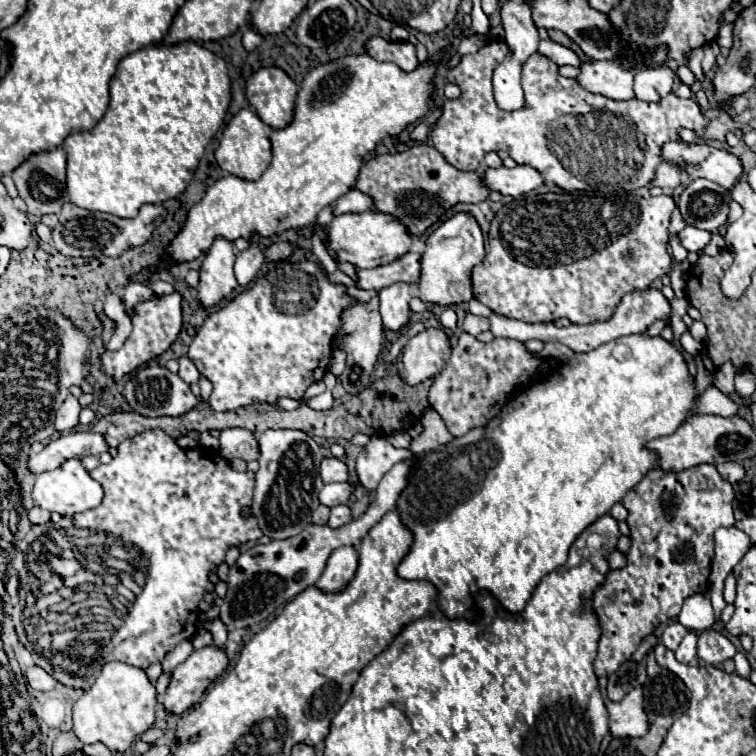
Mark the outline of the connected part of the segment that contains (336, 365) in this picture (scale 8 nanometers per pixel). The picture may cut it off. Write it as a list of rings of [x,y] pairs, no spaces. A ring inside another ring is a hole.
[[[337,349],[332,354],[328,369],[336,377],[339,377],[346,367],[346,353],[343,350]]]

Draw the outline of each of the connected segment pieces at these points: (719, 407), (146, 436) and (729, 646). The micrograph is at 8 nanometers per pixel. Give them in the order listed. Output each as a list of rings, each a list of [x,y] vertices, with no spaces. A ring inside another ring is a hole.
[[[707,387],[701,401],[695,405],[695,409],[691,409],[691,413],[695,413],[695,415],[711,413],[711,415],[719,415],[719,417],[731,417],[739,411],[741,411],[741,407],[731,397],[723,395],[717,387]]]
[[[153,429],[119,443],[119,455],[111,463],[93,469],[91,477],[95,477],[95,481],[99,481],[105,489],[103,503],[97,509],[73,515],[73,525],[121,537],[125,543],[135,545],[149,559],[149,571],[141,593],[135,597],[121,627],[113,633],[113,637],[99,639],[97,661],[107,663],[117,659],[125,661],[127,665],[147,669],[153,663],[161,663],[163,657],[173,651],[179,641],[187,641],[193,637],[193,627],[197,627],[199,619],[197,605],[203,593],[211,591],[207,573],[211,569],[217,569],[217,565],[225,559],[227,549],[237,547],[245,541],[257,541],[263,535],[259,533],[253,517],[241,517],[241,507],[249,505],[253,497],[255,473],[237,473],[223,457],[215,453],[213,461],[213,457],[209,457],[201,447],[181,449],[175,439],[159,429]]]
[[[707,629],[703,633],[699,633],[699,645],[697,645],[697,655],[709,663],[709,665],[719,665],[725,659],[735,655],[735,645],[721,633],[715,629]]]

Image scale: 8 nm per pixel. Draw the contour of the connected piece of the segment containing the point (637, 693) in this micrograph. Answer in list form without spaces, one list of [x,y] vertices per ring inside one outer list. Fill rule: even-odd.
[[[633,689],[623,701],[605,701],[609,711],[609,731],[613,737],[641,737],[647,733],[647,715],[643,711],[643,691]]]

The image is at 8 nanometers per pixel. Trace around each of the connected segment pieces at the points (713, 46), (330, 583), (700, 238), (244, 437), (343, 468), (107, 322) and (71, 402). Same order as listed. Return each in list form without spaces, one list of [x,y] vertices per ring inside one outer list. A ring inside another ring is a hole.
[[[711,41],[703,49],[705,49],[705,59],[703,59],[701,67],[703,67],[703,73],[707,75],[713,69],[713,65],[715,65],[715,57],[719,55],[719,45],[717,45],[717,41]]]
[[[339,547],[331,553],[327,567],[315,587],[323,593],[339,593],[355,577],[357,571],[357,551],[353,547]]]
[[[685,227],[681,233],[679,233],[679,241],[681,245],[687,249],[687,251],[703,251],[703,247],[709,243],[711,235],[709,233],[703,233],[701,229],[695,229],[695,227]]]
[[[227,429],[219,435],[219,451],[221,455],[231,461],[235,457],[243,461],[251,461],[259,457],[259,447],[255,441],[255,435],[247,429]]]
[[[325,457],[321,461],[321,467],[319,467],[319,473],[321,473],[321,479],[325,483],[337,483],[337,481],[347,481],[347,465],[335,457]]]
[[[105,314],[101,315],[101,322],[102,322],[102,340],[103,340],[103,347],[104,349],[107,348],[107,343],[110,341],[112,335],[117,329],[116,323],[109,319]]]
[[[69,395],[63,405],[59,407],[57,411],[57,417],[55,417],[55,431],[59,433],[67,433],[67,431],[73,431],[77,425],[79,425],[79,413],[81,413],[81,405],[79,401]]]

